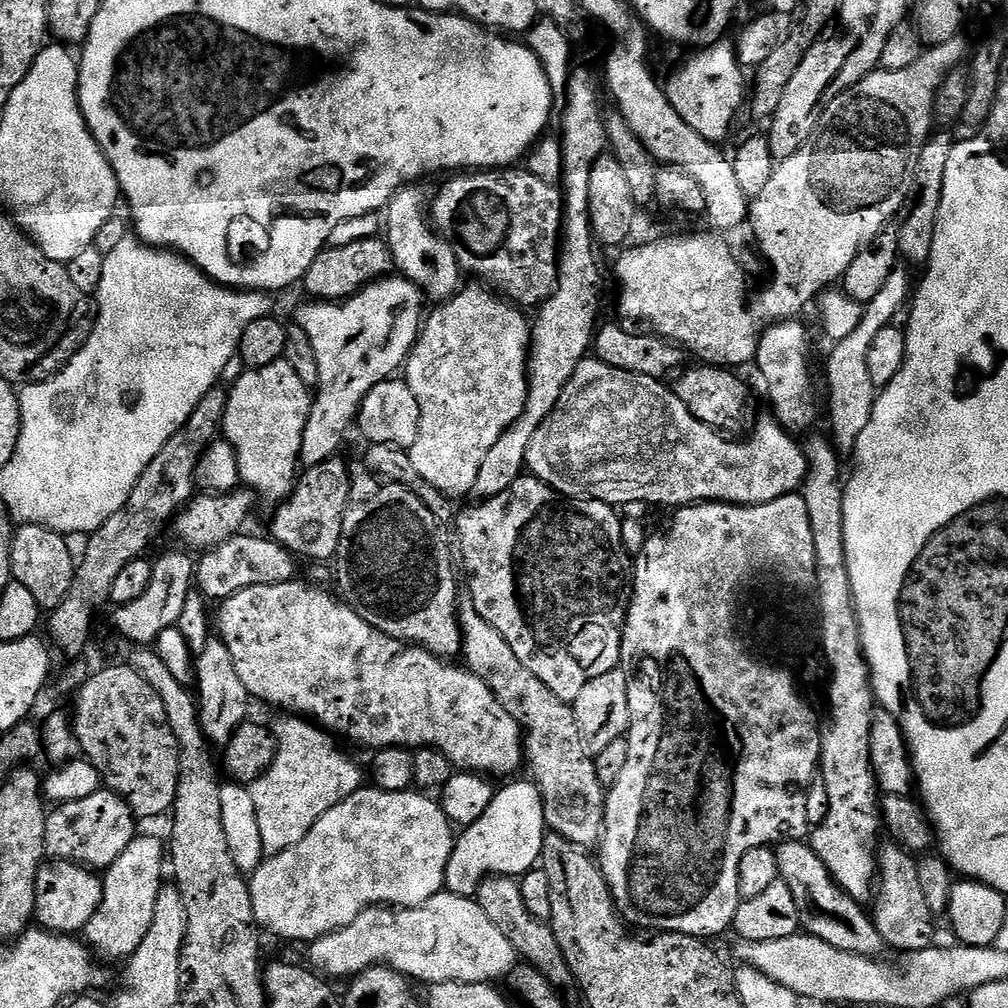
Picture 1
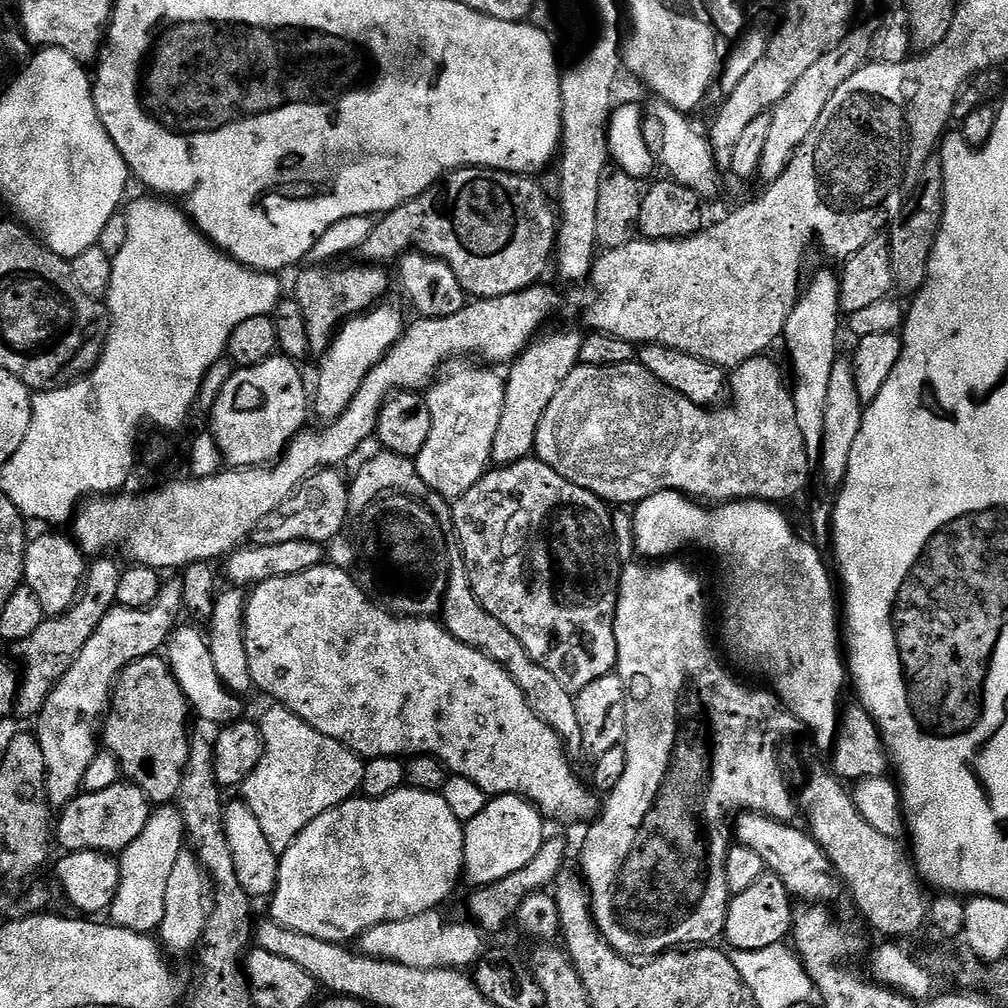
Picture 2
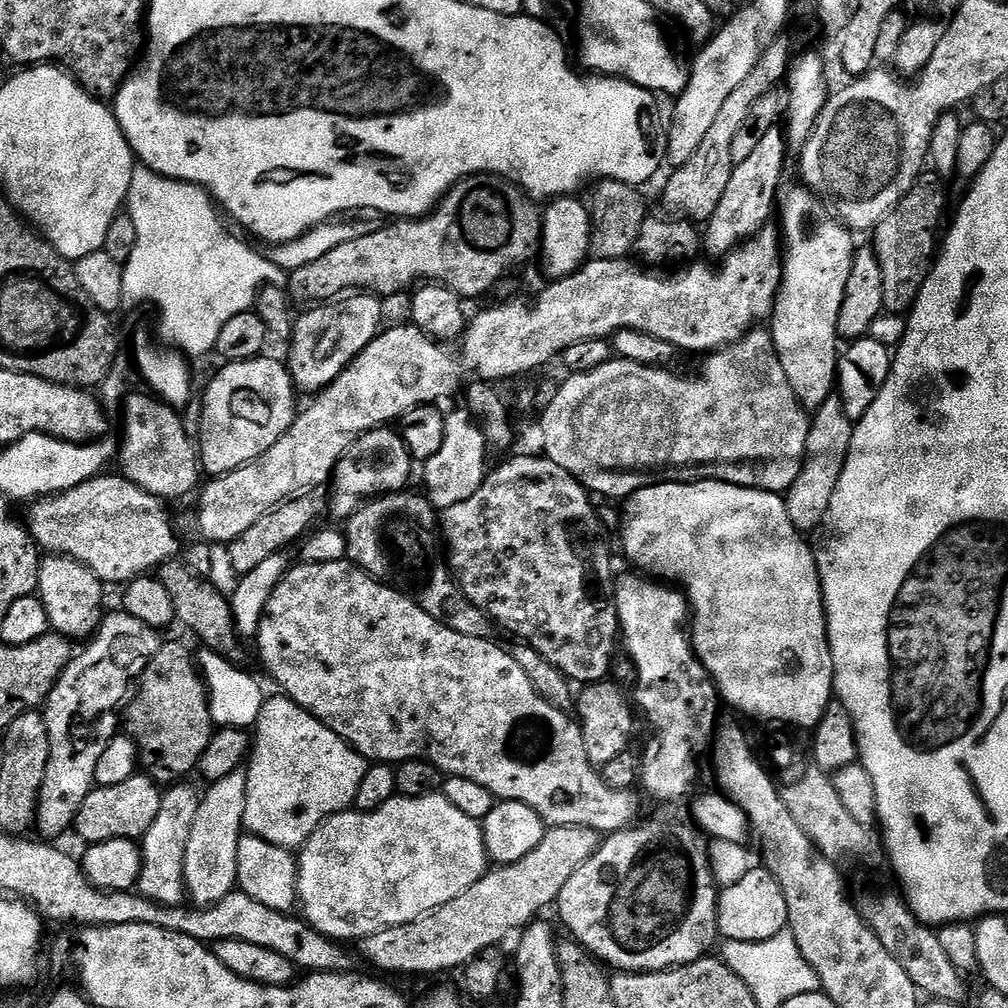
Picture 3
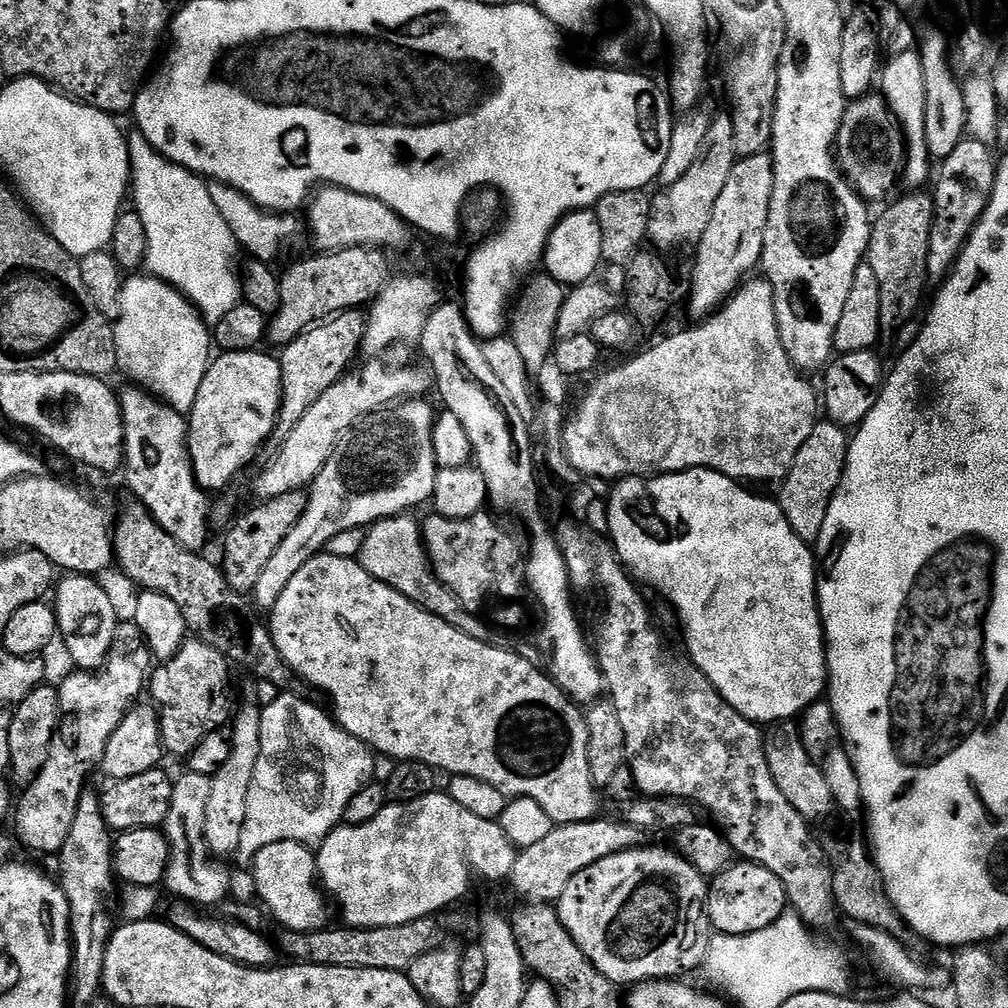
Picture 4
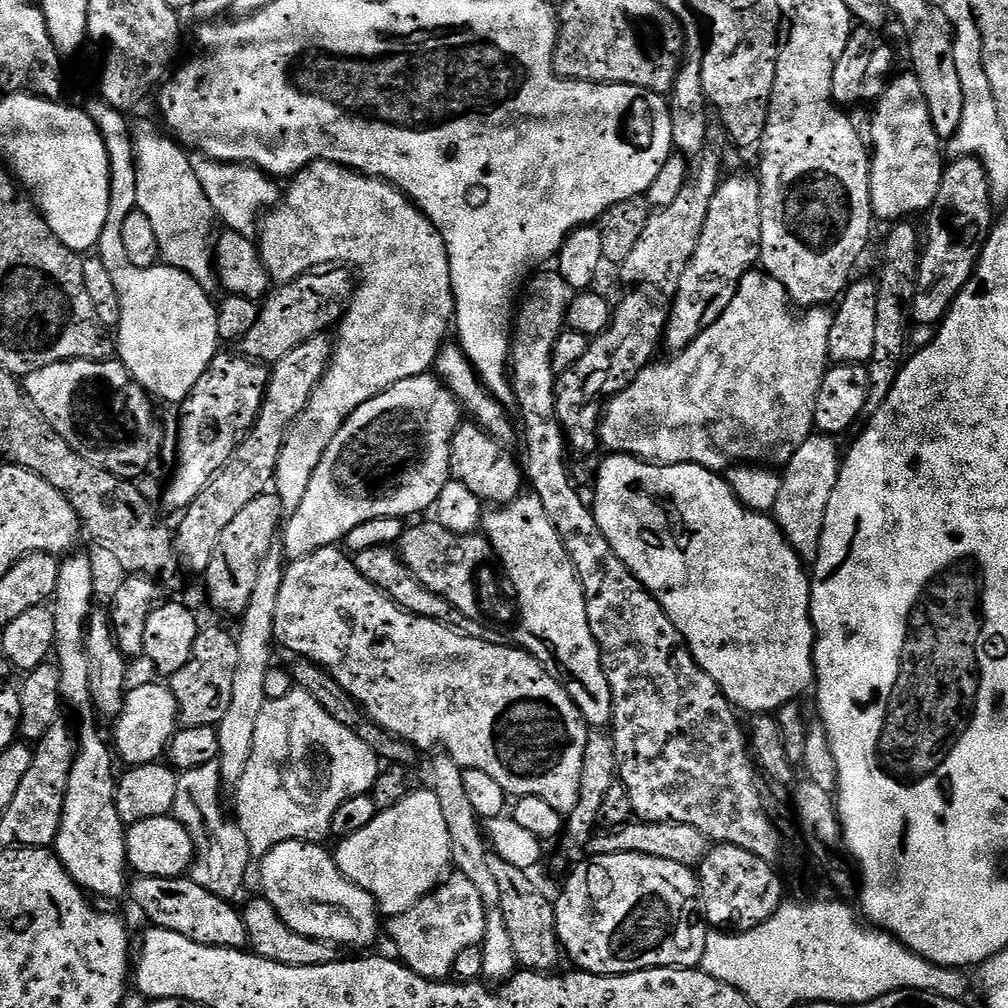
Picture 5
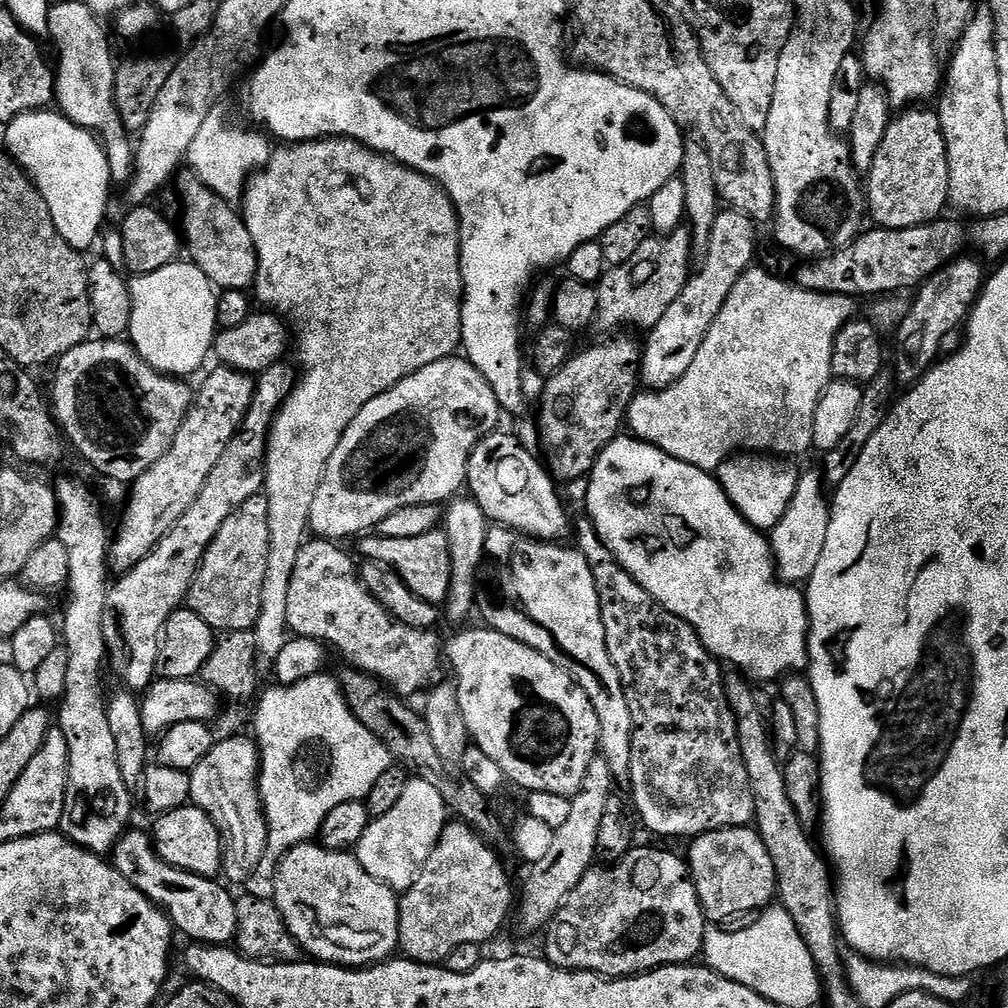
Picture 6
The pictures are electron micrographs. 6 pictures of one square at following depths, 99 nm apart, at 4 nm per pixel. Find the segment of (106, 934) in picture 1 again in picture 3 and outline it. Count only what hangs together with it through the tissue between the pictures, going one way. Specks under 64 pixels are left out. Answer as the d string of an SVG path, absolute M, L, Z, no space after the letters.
M187 784L171 785L164 792L158 818L154 818L154 826L150 826L142 838L144 865L140 871L138 891L147 900L165 906L180 906L186 900L183 860L186 858L186 841L190 839L190 826L194 826L194 814L198 814L201 797L199 791Z

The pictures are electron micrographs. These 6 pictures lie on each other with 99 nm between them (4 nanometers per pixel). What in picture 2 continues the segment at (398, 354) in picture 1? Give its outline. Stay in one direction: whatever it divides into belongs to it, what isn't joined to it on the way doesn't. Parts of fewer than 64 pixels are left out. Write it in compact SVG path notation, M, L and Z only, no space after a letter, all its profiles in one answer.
M376 306L342 324L328 351L321 357L316 392L312 396L313 413L322 422L336 420L356 396L366 374L377 365L403 335L404 321L392 308Z

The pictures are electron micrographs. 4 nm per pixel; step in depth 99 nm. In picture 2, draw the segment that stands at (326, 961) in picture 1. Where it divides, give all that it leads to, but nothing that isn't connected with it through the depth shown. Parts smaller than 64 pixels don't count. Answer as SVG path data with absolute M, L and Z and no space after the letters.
M433 910L374 926L359 936L359 951L375 960L389 960L402 966L471 969L486 951L485 933L471 923L468 925L460 920L447 920L442 913Z

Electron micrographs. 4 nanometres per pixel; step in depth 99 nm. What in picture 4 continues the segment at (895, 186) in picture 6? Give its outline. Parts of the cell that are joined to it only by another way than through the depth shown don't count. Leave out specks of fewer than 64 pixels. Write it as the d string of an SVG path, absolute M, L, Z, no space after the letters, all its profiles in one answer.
M913 50L891 57L883 65L878 77L878 88L884 97L886 107L892 111L892 117L900 123L904 133L906 151L902 173L903 183L908 183L907 187L912 190L923 189L924 183L927 180L929 183L933 175L934 158L929 154L926 142L926 74L922 74L922 58L919 51Z

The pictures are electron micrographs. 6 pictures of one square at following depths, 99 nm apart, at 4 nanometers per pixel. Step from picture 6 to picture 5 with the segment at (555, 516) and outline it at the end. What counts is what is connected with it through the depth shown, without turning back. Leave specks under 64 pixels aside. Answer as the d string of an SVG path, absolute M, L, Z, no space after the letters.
M475 422L461 423L452 439L452 453L450 454L450 476L455 483L466 486L470 494L474 494L482 502L489 500L489 505L499 506L509 504L521 495L526 484L526 476L521 465L512 457L508 448L503 448L497 437L487 433Z

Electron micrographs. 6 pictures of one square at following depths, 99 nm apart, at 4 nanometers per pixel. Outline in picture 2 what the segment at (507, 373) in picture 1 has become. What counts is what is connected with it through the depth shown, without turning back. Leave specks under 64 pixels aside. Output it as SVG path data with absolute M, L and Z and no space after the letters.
M456 362L427 389L430 438L414 459L422 482L435 495L455 498L466 494L489 471L494 434L504 405L505 377L496 372L476 362Z

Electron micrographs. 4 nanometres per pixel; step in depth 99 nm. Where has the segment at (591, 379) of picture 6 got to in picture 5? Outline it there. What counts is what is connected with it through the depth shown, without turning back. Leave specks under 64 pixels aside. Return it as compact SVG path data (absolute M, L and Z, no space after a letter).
M632 290L629 296L624 296L612 310L612 321L608 323L605 332L601 332L589 343L586 354L578 361L578 366L570 366L570 370L559 373L556 382L556 413L560 419L560 425L566 433L566 443L573 453L581 452L588 456L595 448L601 447L600 421L604 419L606 402L617 396L626 386L638 378L642 369L653 363L656 347L664 340L664 330L668 327L668 308L660 305L658 301L651 300L649 293L644 290Z

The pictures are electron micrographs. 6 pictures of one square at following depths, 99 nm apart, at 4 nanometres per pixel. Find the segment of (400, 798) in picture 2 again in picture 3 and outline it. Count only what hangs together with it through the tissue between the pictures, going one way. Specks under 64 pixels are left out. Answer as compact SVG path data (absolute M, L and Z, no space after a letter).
M402 796L377 812L345 810L321 824L298 852L298 908L311 928L337 942L359 942L379 928L414 922L435 908L454 902L489 871L481 821L466 818L445 796Z

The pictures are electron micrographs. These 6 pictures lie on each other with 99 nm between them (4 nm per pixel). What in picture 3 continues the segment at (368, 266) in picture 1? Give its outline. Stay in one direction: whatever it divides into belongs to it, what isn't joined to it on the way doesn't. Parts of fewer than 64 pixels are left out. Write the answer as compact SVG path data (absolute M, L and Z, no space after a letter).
M356 292L323 306L309 307L312 308L309 312L295 317L292 339L287 345L286 367L301 393L323 392L335 382L338 374L342 374L342 370L346 370L346 366L354 362L354 358L358 358L358 354L362 354L362 350L366 350L366 346L370 346L370 342L374 342L385 323L384 304L381 297L370 292Z

